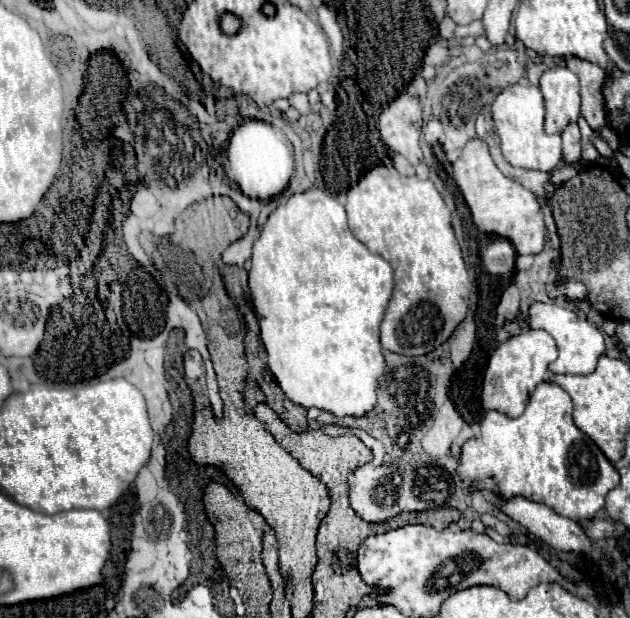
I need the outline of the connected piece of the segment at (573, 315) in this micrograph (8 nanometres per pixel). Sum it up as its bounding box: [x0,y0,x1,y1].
[528,302,604,374]

